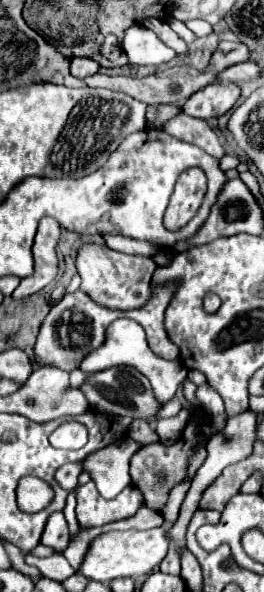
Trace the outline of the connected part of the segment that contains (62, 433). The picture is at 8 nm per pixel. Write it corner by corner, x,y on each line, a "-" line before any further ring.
64,422
50,434
50,444
60,450
80,450
88,442
88,430
80,422

